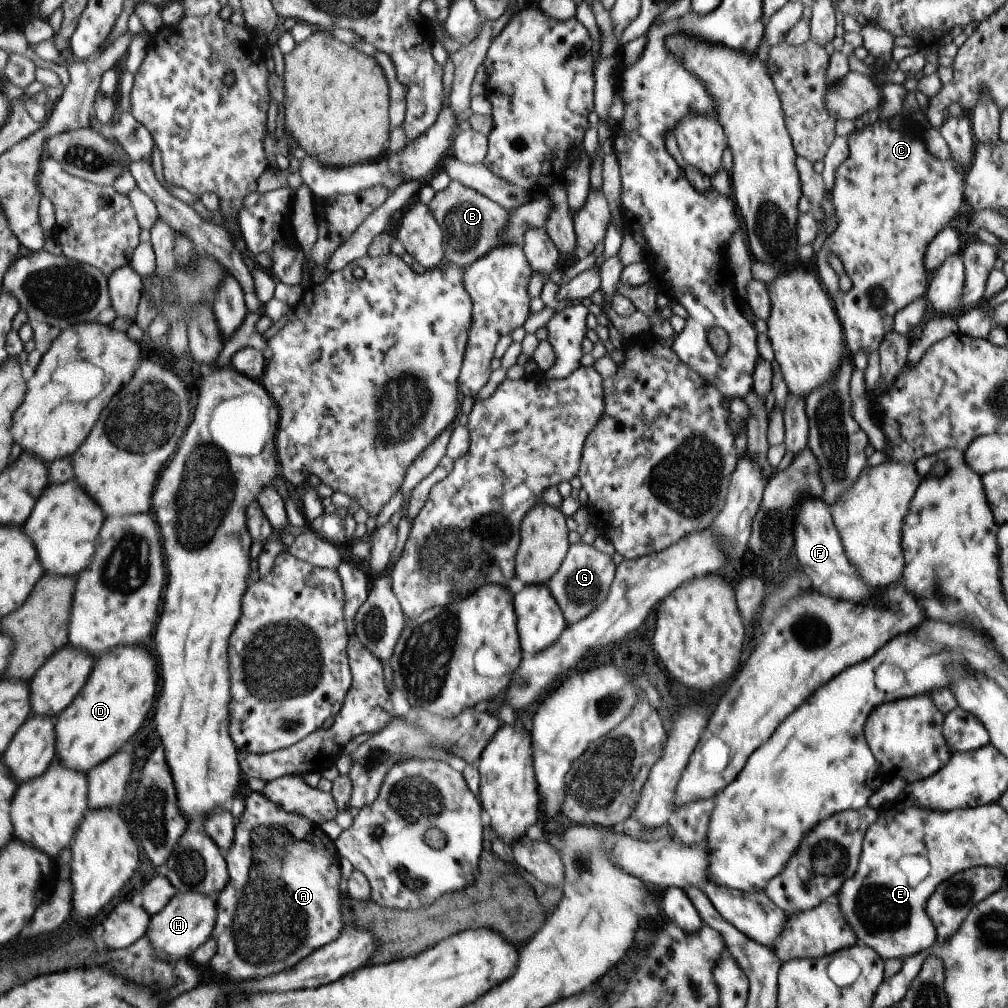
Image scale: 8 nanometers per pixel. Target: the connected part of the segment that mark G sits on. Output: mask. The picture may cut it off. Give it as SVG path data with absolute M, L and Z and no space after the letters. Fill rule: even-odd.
M577 541L569 544L565 556L546 586L561 609L567 625L572 625L590 613L606 597L612 583L616 565L605 552L597 550L592 544Z

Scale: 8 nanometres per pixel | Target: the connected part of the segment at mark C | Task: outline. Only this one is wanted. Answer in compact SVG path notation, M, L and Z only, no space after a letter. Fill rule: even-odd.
M916 114L907 115L907 121L904 123L903 129L891 130L889 128L889 119L887 120L877 120L873 124L864 126L863 130L854 131L852 134L847 136L847 146L849 147L849 156L837 166L835 170L835 181L833 182L833 188L828 192L827 196L829 197L831 204L833 205L833 212L835 212L835 220L837 221L837 226L835 230L827 236L825 236L825 241L821 246L821 250L815 253L815 268L817 268L817 276L819 282L822 284L824 291L828 295L830 302L834 308L835 315L839 320L843 337L844 345L846 346L846 351L848 354L857 352L857 350L863 350L870 355L872 352L878 351L879 342L883 339L883 336L887 332L892 331L893 318L895 314L902 310L907 304L910 304L922 296L927 289L927 284L929 280L929 274L925 270L923 265L923 252L927 248L927 244L931 242L935 234L945 228L947 225L953 225L953 218L957 215L959 206L961 206L964 200L964 176L963 170L953 162L953 160L939 160L931 155L930 152L927 152L922 138L926 132L925 124L921 122L921 119ZM831 254L835 254L843 266L843 270L849 281L851 282L851 289L847 292L840 292L837 286L837 274L833 272L833 269L828 264L828 257Z

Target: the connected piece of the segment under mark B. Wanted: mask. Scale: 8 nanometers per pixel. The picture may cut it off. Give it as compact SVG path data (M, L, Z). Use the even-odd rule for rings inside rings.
M451 180L446 189L436 192L428 205L445 234L443 244L446 263L457 264L465 270L495 248L507 246L507 241L501 238L501 234L509 212L459 180Z

